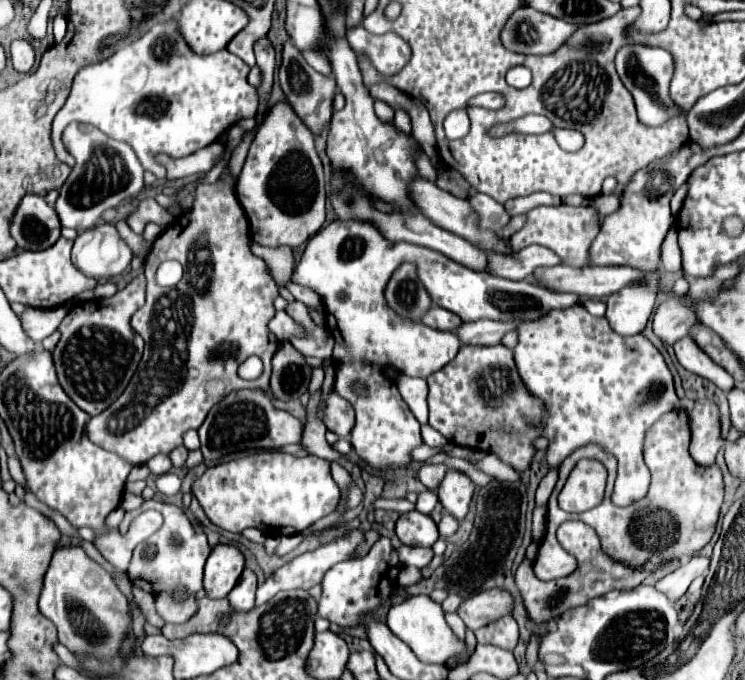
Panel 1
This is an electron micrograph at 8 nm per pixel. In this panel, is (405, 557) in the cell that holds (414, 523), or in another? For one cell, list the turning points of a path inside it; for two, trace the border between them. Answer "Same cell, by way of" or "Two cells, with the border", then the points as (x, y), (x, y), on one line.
Two cells, with the border (403, 544), (413, 547), (432, 548)

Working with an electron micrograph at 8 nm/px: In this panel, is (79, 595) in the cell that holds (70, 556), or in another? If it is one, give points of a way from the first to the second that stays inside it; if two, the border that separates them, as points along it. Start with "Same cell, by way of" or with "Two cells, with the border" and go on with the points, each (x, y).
Same cell, by way of (76, 569)

